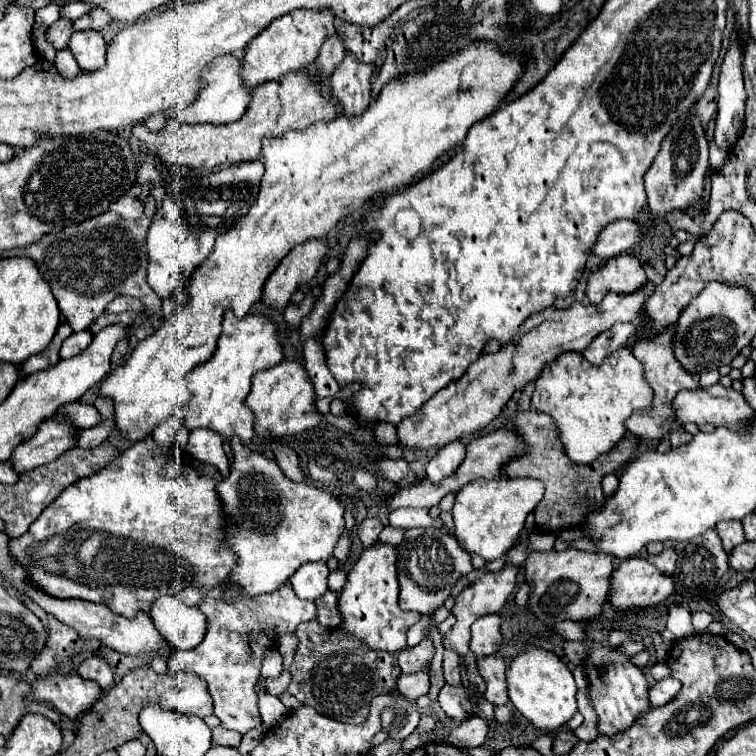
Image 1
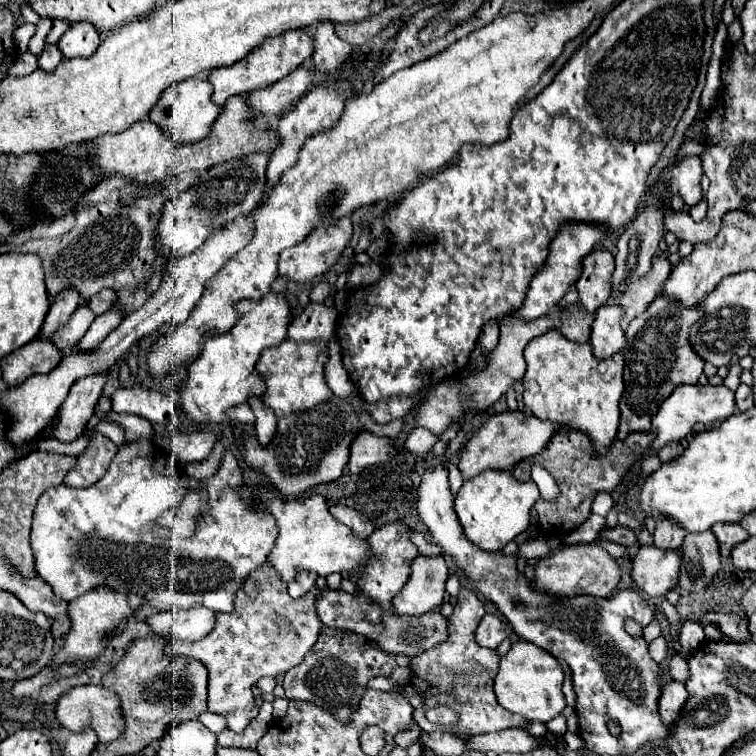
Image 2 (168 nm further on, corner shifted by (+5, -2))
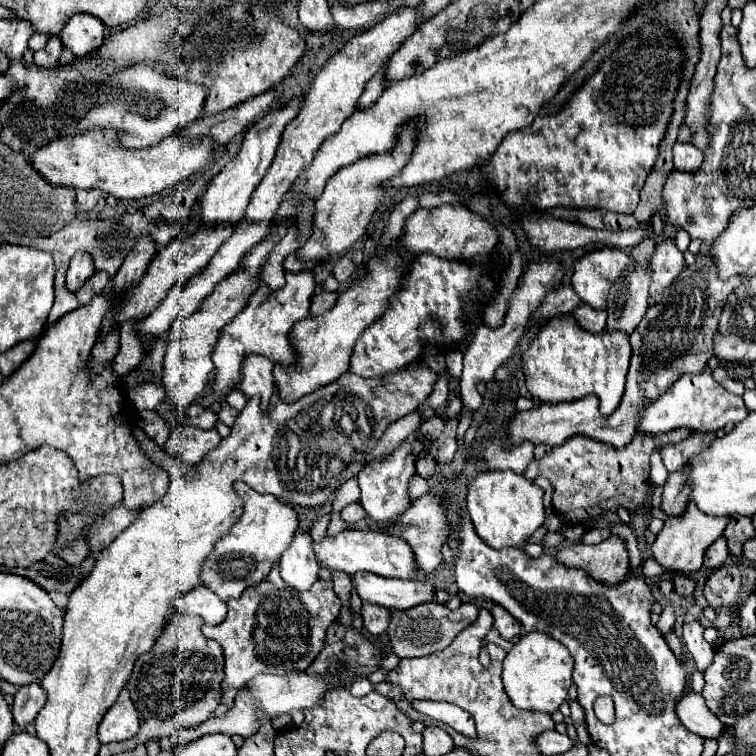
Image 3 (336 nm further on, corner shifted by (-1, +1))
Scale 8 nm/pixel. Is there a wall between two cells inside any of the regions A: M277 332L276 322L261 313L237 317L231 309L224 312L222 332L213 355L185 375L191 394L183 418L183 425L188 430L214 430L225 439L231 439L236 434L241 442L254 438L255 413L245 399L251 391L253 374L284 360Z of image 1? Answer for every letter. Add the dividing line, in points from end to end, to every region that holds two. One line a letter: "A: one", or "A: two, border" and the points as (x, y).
A: one

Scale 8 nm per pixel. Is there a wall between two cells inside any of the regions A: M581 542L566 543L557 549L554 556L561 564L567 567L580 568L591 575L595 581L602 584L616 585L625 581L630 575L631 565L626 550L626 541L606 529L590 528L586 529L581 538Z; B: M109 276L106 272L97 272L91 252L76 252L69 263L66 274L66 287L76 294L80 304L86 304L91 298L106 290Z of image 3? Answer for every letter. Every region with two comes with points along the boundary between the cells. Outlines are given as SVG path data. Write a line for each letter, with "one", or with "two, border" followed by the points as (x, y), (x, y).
A: two, border (613, 534), (597, 543), (588, 544), (581, 542)
B: two, border (96, 272), (81, 285), (76, 294)

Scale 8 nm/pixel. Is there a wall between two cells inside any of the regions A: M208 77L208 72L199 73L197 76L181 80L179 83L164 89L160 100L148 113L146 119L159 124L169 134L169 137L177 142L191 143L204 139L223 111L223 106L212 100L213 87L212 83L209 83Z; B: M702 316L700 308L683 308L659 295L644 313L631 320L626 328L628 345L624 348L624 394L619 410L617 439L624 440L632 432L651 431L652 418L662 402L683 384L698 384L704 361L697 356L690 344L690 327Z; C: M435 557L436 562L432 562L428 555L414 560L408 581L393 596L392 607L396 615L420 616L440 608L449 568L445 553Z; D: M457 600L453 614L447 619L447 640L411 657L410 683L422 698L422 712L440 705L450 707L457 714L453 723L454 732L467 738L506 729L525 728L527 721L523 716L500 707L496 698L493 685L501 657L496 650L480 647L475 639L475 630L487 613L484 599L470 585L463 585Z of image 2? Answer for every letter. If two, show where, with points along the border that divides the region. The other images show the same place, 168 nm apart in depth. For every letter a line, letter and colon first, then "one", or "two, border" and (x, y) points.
A: one
B: one
C: one
D: one

